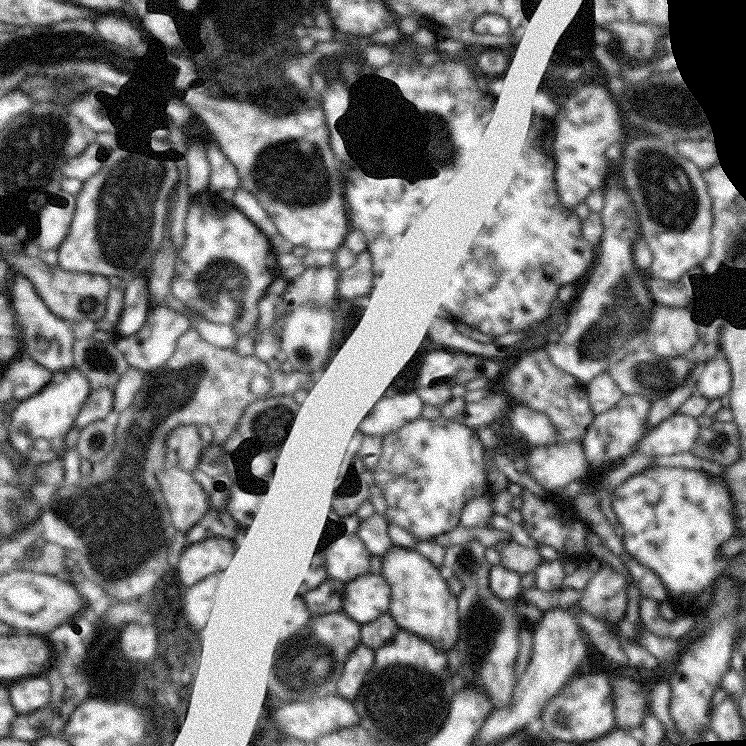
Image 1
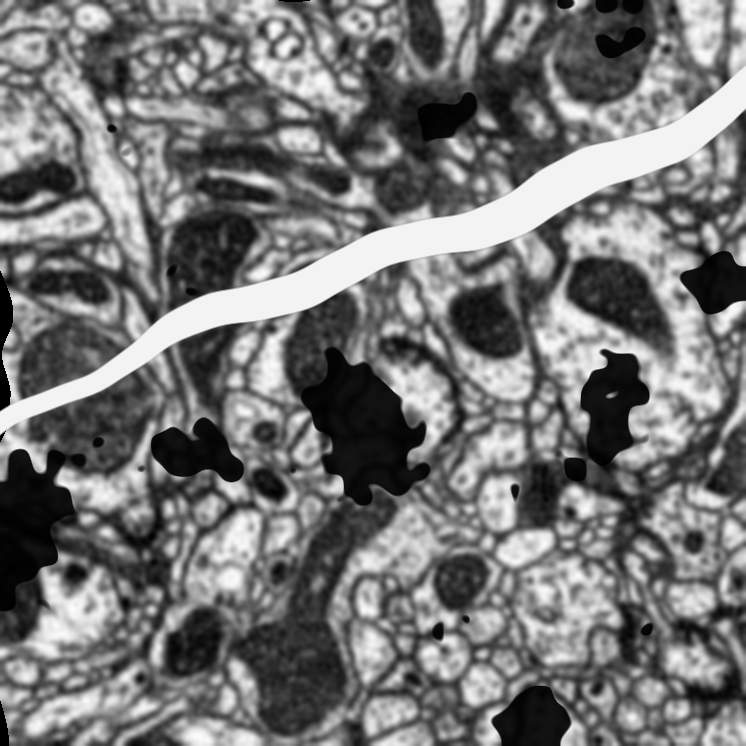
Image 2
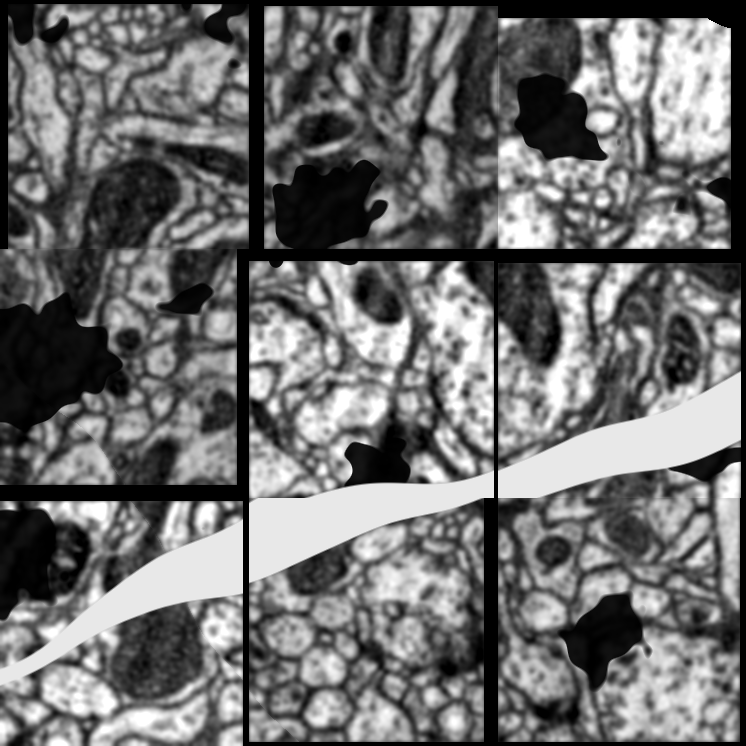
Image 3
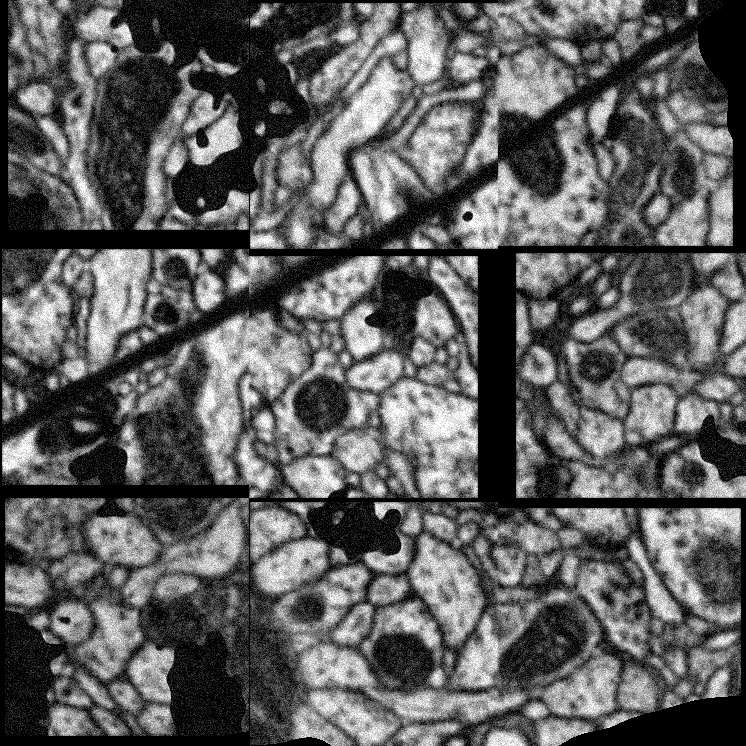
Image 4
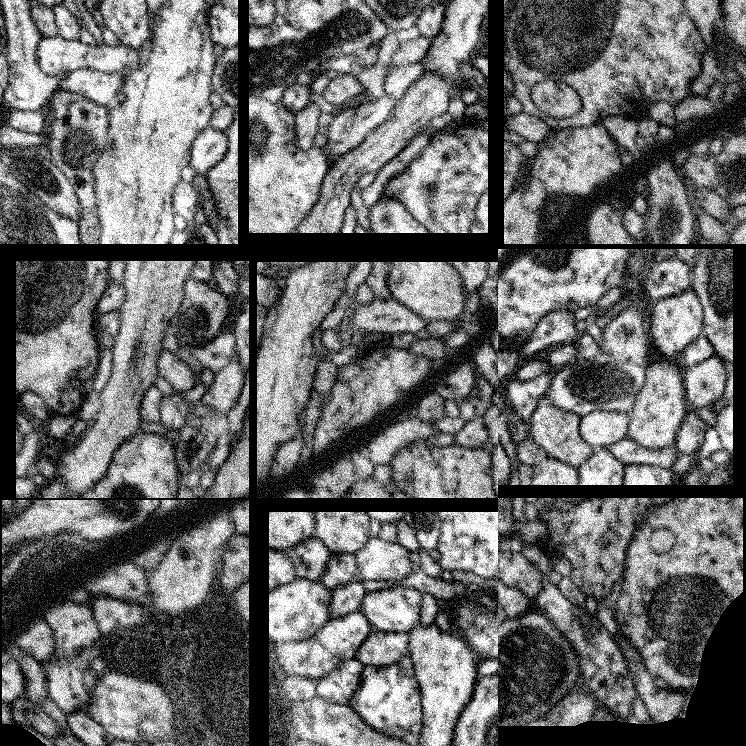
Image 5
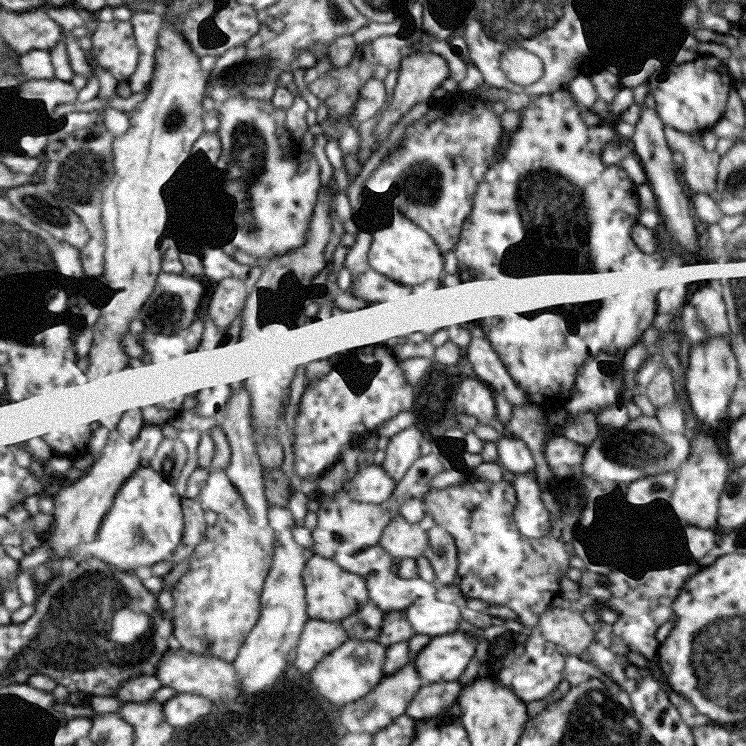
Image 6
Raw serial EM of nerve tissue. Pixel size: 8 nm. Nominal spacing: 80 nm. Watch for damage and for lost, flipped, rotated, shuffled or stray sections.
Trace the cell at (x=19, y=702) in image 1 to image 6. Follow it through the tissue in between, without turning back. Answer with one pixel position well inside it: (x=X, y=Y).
(x=115, y=737)

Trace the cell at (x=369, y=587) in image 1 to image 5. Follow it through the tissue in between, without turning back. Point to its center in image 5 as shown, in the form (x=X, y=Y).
(x=397, y=610)

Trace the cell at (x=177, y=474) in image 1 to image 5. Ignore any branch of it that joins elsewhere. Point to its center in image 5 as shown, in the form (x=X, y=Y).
(x=277, y=521)

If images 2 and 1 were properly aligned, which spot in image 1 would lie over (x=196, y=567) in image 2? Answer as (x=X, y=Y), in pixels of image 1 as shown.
(x=17, y=432)

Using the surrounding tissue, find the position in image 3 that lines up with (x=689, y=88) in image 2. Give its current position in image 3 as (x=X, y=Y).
(x=606, y=121)

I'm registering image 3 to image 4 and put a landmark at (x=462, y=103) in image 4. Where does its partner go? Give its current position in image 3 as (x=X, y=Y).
(x=465, y=223)

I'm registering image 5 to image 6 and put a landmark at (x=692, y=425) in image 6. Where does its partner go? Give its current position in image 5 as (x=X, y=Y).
(x=650, y=361)

